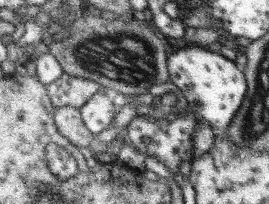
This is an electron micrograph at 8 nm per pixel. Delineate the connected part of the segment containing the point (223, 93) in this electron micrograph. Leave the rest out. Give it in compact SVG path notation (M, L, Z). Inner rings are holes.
M199 45L182 46L169 55L168 67L171 82L184 94L189 108L194 108L194 112L198 112L198 116L202 116L217 131L231 126L249 88L244 72L232 62L232 58L226 58L226 51L216 53Z

